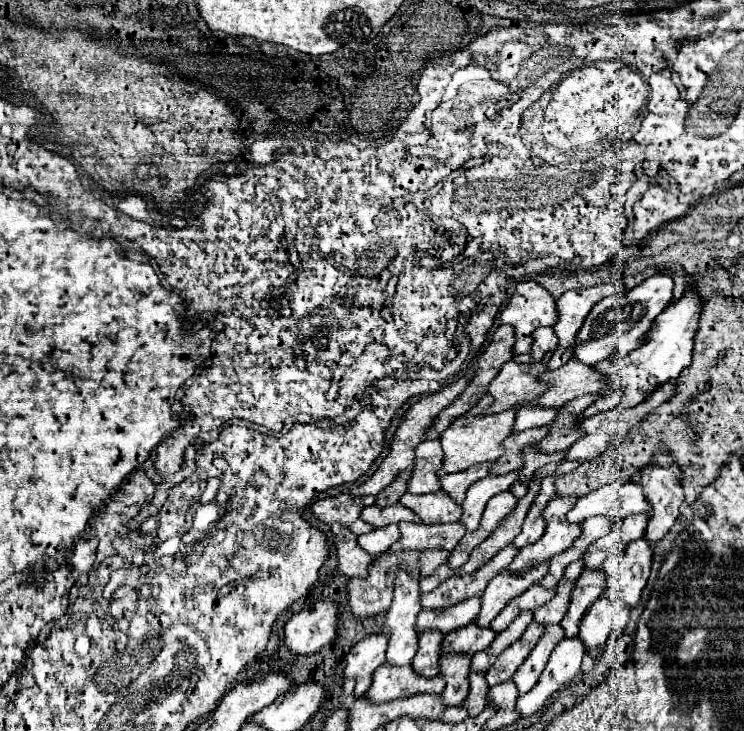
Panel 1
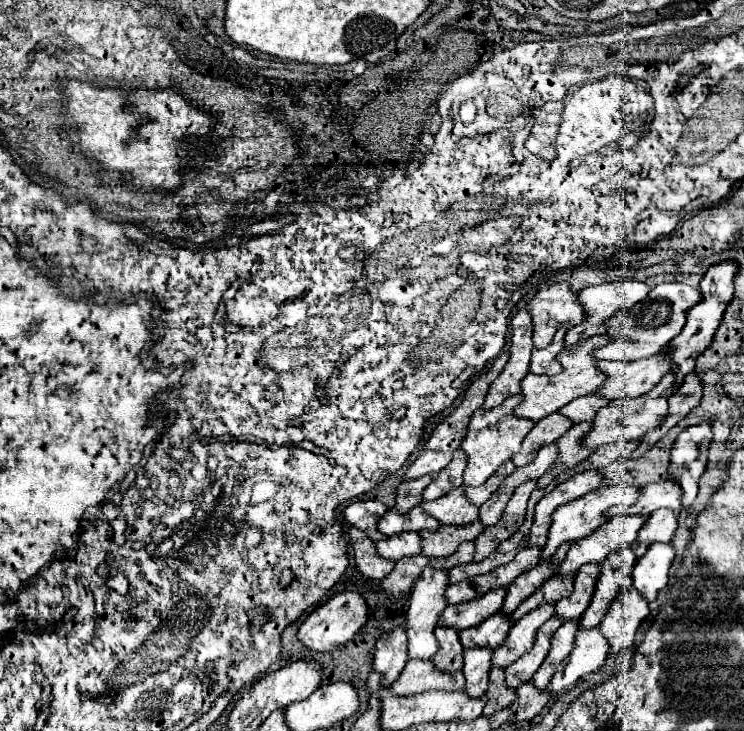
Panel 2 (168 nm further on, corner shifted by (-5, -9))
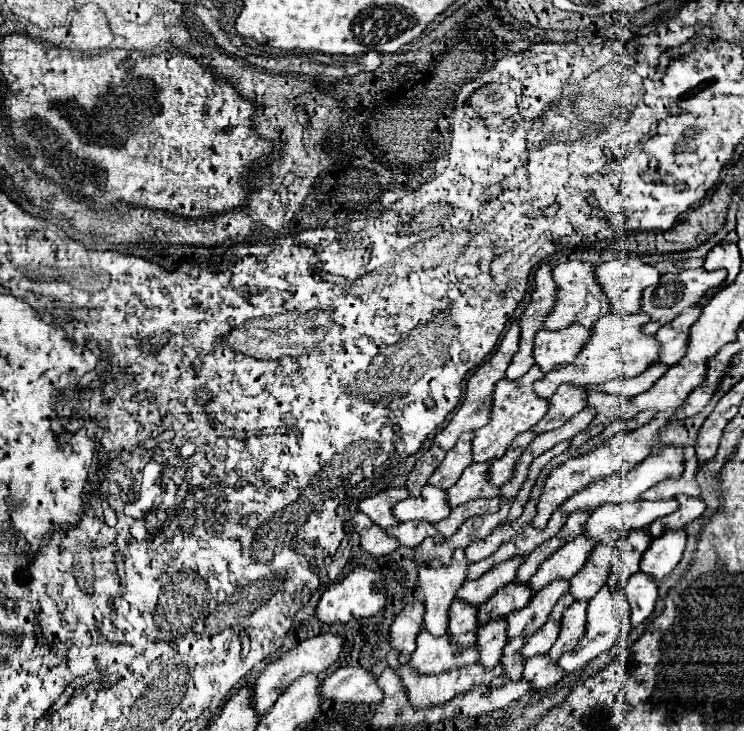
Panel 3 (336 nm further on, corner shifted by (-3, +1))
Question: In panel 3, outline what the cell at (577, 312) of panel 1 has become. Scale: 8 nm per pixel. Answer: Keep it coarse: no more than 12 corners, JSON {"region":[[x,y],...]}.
{"region":[[638,258],[594,270],[612,314],[638,312],[642,290],[660,278]]}

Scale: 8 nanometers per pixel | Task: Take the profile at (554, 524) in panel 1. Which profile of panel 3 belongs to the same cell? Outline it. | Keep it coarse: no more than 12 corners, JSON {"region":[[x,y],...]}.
{"region":[[666,446],[634,470],[586,486],[562,514],[634,502],[642,492],[682,472],[682,448]]}

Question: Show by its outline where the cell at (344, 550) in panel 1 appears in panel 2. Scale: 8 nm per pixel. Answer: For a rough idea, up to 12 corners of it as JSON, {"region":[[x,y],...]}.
{"region":[[360,528],[348,530],[356,568],[386,578],[394,560],[384,560]]}

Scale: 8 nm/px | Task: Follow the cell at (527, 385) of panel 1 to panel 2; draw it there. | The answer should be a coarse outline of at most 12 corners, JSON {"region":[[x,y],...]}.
{"region":[[612,336],[562,350],[556,376],[528,374],[516,416],[542,420],[596,392],[604,372],[594,352]]}

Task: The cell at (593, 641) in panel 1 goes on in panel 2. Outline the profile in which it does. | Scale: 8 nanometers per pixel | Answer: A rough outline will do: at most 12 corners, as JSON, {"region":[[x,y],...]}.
{"region":[[636,588],[614,596],[600,630],[612,652],[632,644],[648,614]]}

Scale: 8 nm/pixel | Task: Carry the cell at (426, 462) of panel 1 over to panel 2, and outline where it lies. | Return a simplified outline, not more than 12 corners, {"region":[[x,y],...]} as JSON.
{"region":[[464,450],[438,472],[424,490],[424,500],[436,500],[462,484]]}

